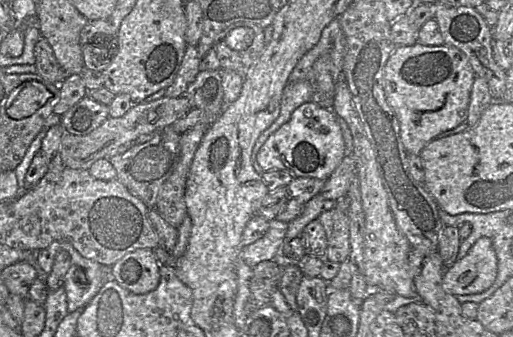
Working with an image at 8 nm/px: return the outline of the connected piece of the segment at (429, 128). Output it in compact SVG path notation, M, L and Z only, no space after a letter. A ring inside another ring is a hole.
M420 42L397 46L384 68L384 90L399 124L402 144L408 154L420 155L425 146L442 133L466 122L475 73L466 55L452 45L428 46Z

